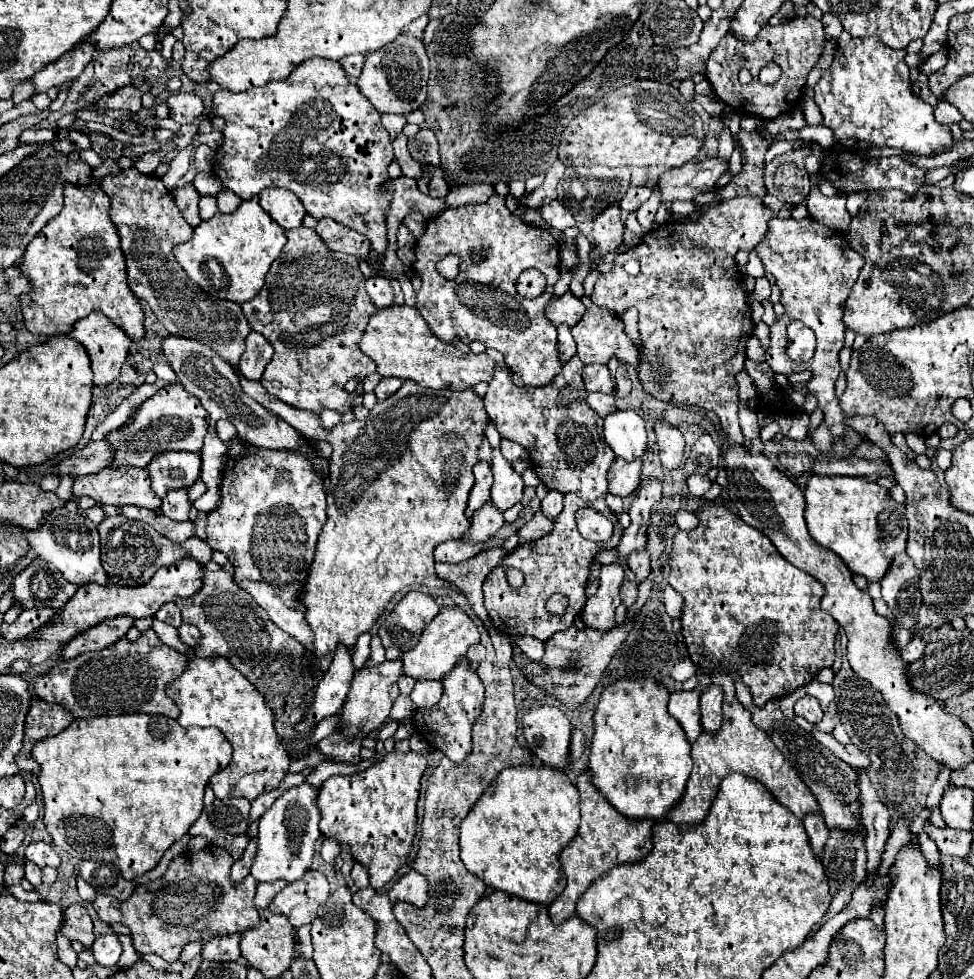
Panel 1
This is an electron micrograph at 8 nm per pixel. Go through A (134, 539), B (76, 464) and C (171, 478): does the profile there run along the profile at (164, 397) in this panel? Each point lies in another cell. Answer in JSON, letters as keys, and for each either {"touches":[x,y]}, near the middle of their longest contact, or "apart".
{"A":"apart","B":{"touches":[114,448]},"C":{"touches":[170,451]}}

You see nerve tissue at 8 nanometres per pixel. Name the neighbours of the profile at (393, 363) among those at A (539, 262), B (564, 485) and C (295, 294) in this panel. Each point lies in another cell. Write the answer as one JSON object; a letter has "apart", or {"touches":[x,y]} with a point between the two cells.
{"A":{"touches":[430,329]},"B":{"touches":[493,374]},"C":{"touches":[359,344]}}

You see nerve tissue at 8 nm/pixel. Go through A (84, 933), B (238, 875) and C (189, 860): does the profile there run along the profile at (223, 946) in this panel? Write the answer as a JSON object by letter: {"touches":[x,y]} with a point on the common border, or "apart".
{"A":"apart","B":"apart","C":{"touches":[226,935]}}

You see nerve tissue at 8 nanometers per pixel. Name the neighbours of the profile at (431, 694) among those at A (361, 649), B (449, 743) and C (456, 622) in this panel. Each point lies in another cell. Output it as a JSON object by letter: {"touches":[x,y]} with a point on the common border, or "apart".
{"A":"apart","B":{"touches":[439,698]},"C":{"touches":[428,679]}}

